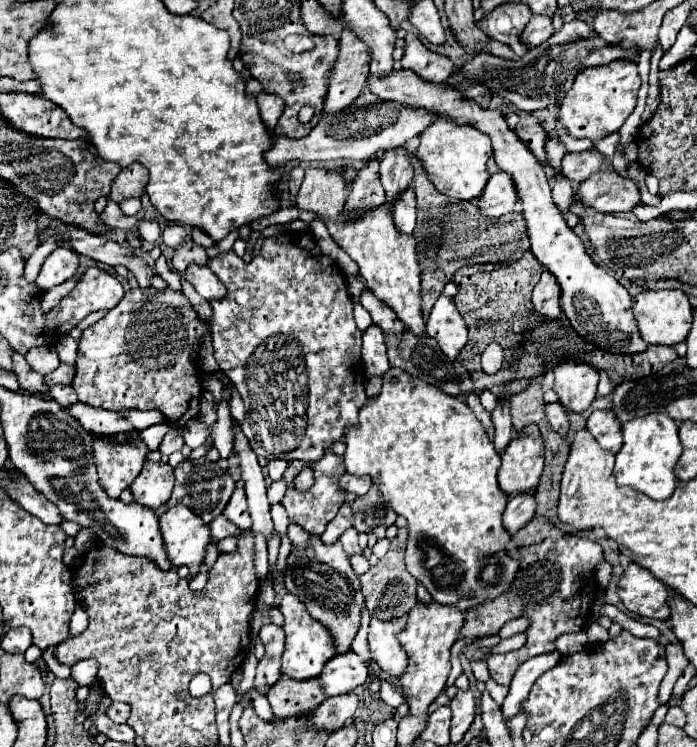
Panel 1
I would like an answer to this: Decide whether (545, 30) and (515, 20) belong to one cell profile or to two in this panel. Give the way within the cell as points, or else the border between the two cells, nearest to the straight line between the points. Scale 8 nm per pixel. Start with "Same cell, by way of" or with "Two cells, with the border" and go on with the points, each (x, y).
Two cells, with the border (529, 48), (529, 46), (522, 44), (522, 41), (520, 40), (520, 34), (522, 34), (524, 28), (526, 27), (526, 24), (531, 20), (531, 15)

